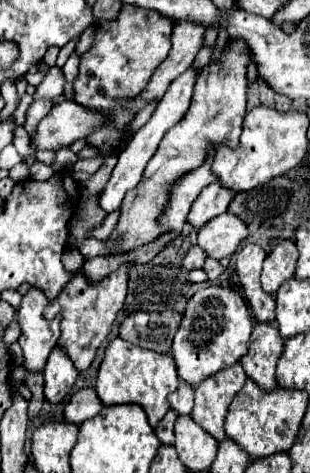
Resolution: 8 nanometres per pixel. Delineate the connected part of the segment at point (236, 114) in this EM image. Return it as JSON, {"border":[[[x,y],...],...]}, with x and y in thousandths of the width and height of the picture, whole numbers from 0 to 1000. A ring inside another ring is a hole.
{"border":[[[748,85],[748,97],[729,101],[710,118],[710,127],[684,140],[671,140],[626,182],[619,224],[535,288],[523,292],[503,326],[477,342],[465,359],[465,376],[452,393],[419,402],[394,427],[394,457],[387,469],[361,495],[361,507],[374,499],[400,499],[381,533],[406,533],[426,524],[445,524],[523,495],[529,486],[503,474],[510,457],[523,452],[542,414],[548,393],[594,372],[600,364],[639,355],[671,321],[671,309],[690,313],[703,304],[761,309],[781,275],[781,249],[794,241],[794,135],[800,135],[800,97],[781,85]]]}

